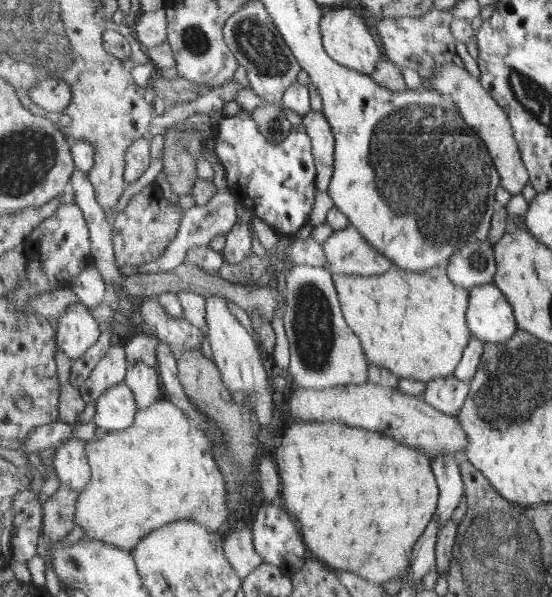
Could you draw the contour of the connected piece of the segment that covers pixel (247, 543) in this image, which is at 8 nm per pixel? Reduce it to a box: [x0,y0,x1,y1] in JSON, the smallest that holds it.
[224,529,264,578]

